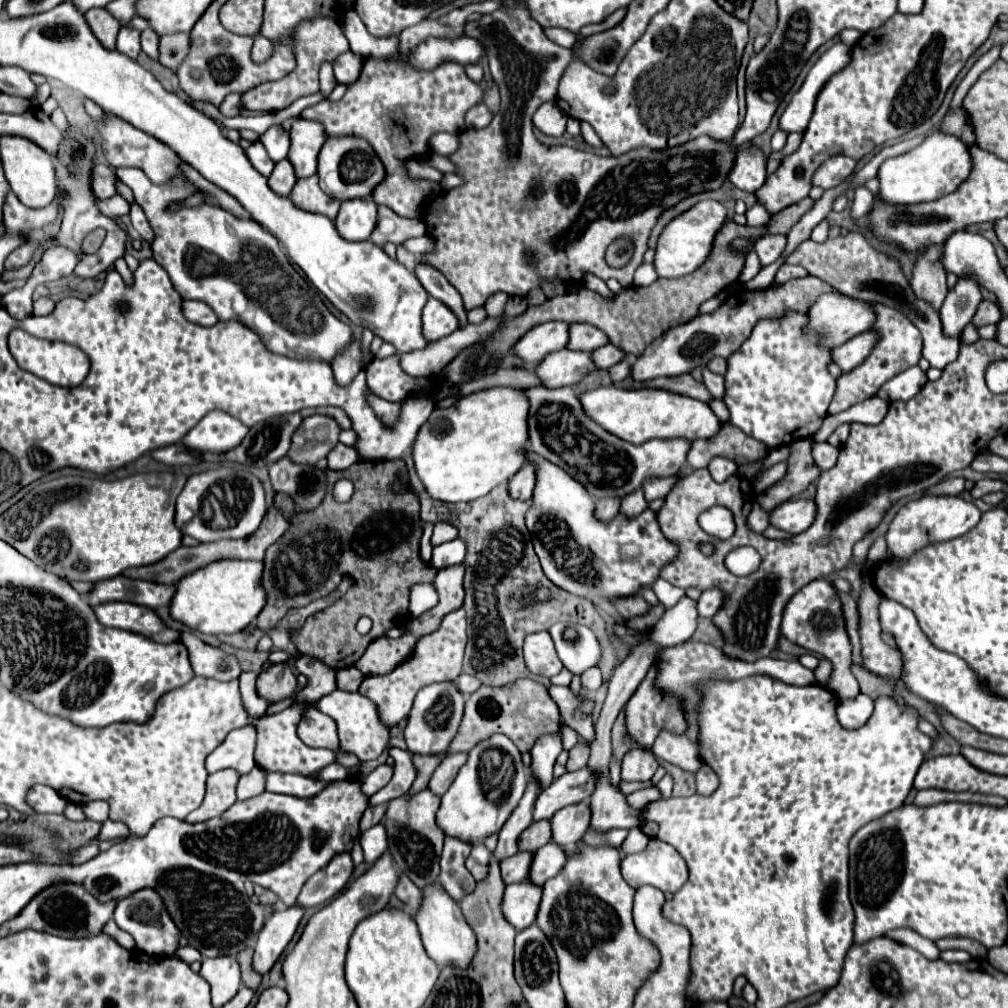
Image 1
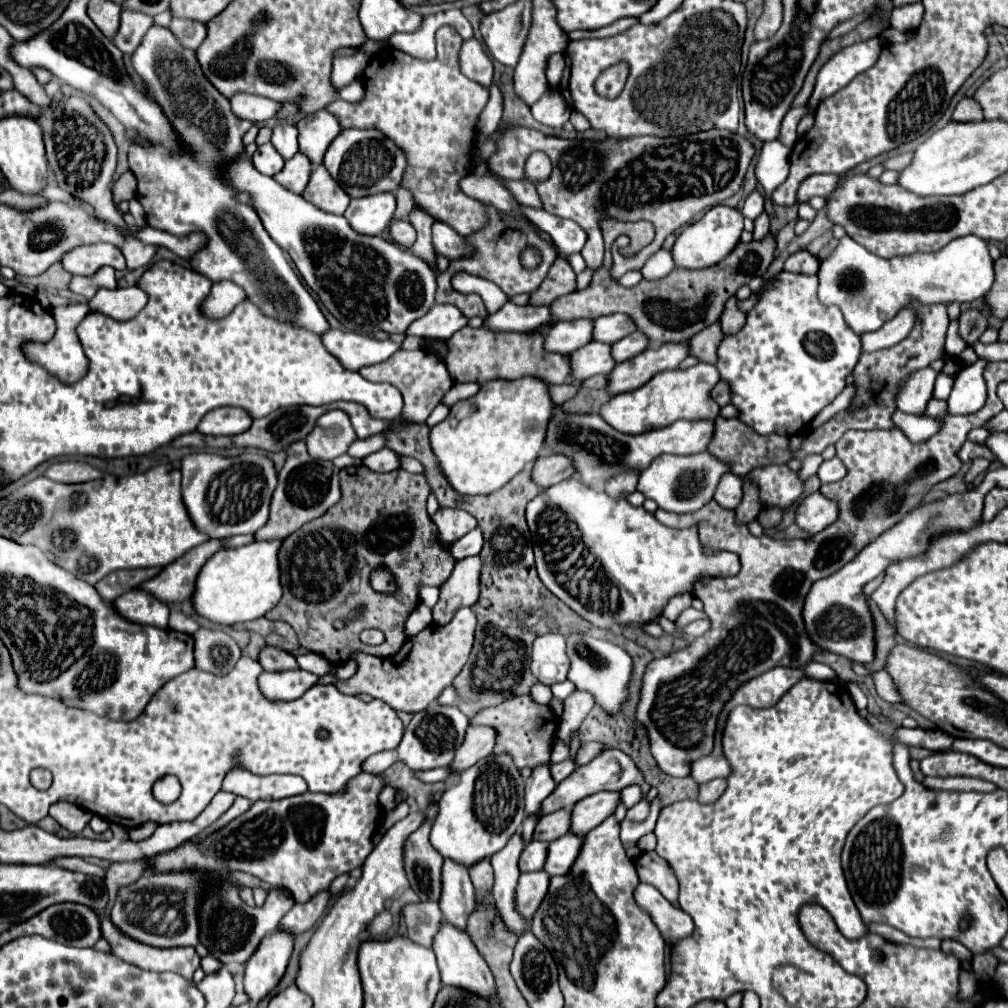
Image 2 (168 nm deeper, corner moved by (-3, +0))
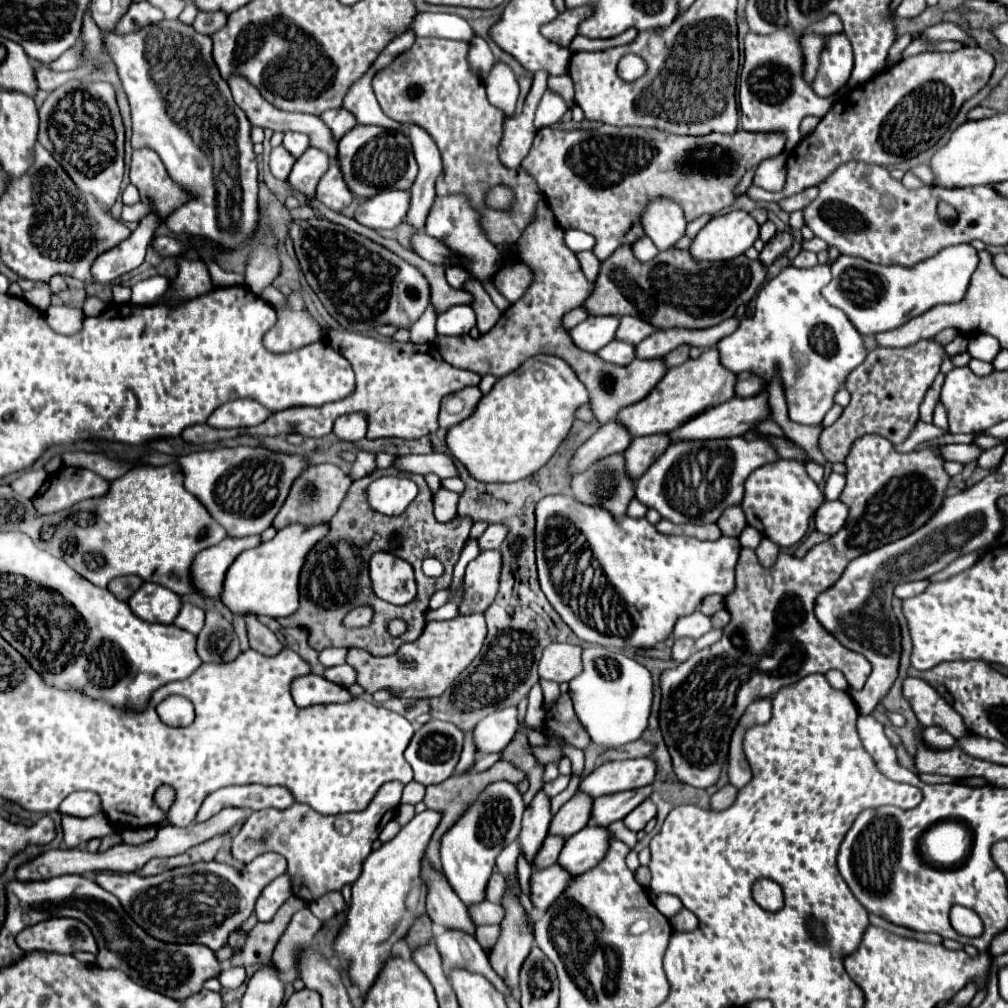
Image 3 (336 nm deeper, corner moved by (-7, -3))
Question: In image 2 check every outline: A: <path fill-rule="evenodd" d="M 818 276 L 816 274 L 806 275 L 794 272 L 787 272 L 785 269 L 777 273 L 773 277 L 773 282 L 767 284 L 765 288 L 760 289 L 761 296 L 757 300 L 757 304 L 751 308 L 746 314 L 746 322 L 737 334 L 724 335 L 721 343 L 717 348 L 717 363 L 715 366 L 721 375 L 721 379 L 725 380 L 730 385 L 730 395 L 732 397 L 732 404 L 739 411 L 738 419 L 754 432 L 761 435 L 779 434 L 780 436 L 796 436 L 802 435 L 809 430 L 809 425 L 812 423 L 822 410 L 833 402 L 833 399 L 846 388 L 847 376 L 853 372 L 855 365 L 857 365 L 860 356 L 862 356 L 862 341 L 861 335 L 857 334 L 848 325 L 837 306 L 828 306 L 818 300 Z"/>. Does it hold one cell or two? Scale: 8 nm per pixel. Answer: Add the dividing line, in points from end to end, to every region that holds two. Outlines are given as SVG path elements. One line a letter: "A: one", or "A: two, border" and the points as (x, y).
A: one

